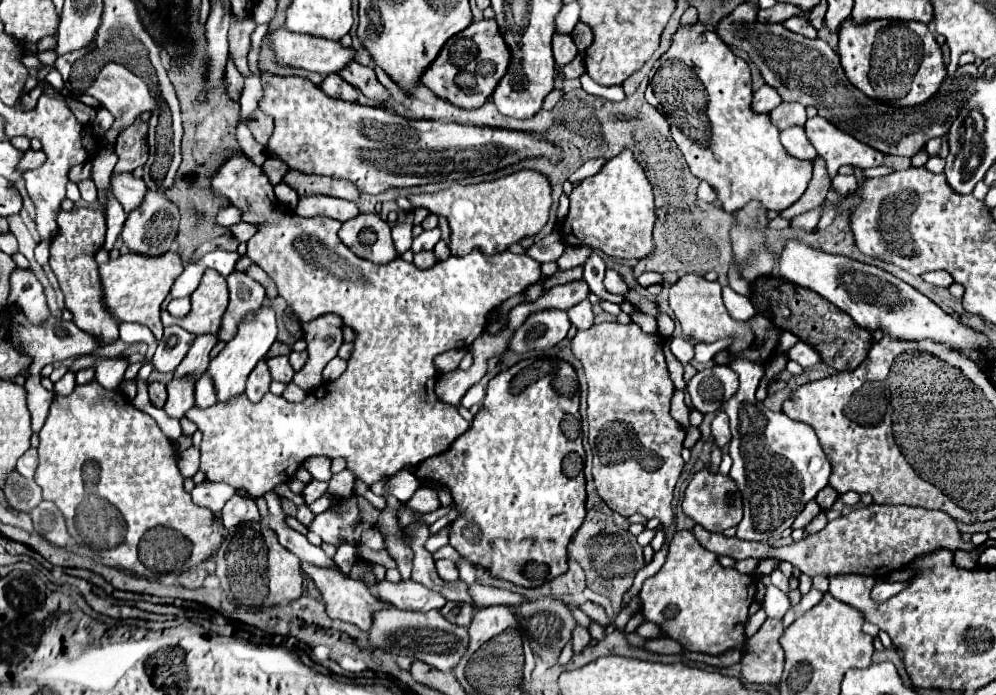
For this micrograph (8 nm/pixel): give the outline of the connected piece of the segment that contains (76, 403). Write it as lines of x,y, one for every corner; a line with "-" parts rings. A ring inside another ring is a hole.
97,380
75,386
69,396
55,396
51,402
49,416
45,426
39,432
39,468
35,474
35,482
43,490
43,498
51,500
67,520
67,530
71,538
79,544
95,552
95,556
113,560
115,566
133,570
143,576
155,576
163,572
183,572
191,566
207,560
221,544
223,534
219,526
215,526
215,514
211,510
203,510
191,502
191,496
183,488
183,476
177,468
177,448
175,444
161,432
157,422
137,410
127,398
123,398
117,390
105,390
-
85,462
99,464
99,482
93,492
85,488
81,468
-
151,528
163,528
163,540
159,548
159,556
149,560
149,568
139,560
139,542

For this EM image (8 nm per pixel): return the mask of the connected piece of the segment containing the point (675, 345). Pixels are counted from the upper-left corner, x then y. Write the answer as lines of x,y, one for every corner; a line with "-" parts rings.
673,336
669,348
671,348
671,352
675,354
675,358
677,358
681,364
687,364
687,362
693,360
693,344
691,344
687,338

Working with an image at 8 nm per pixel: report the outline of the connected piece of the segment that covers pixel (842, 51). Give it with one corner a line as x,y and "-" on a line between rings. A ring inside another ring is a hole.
851,20
839,28
839,56
849,82
865,96
895,108
919,106
933,98
945,80
941,48
921,22
869,22
855,26

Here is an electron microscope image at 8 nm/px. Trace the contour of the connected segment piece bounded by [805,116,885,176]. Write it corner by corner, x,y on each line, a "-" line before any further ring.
821,116
807,120
805,132
819,156
827,162
829,176
835,176
839,166
845,164
865,170
879,166
885,160
885,154
879,154
879,150
871,150
871,146
863,146
863,142
855,140
847,132
841,132

